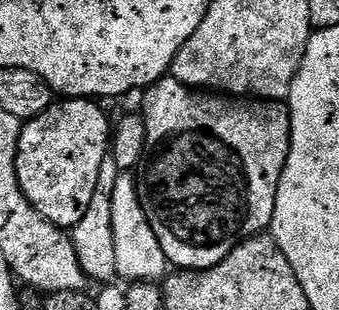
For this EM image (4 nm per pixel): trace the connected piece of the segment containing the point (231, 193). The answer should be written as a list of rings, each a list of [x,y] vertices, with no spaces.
[[[170,78],[150,85],[142,96],[145,163],[137,187],[145,218],[176,269],[217,266],[242,240],[266,233],[271,227],[277,186],[291,145],[291,117],[279,102],[208,94]]]

